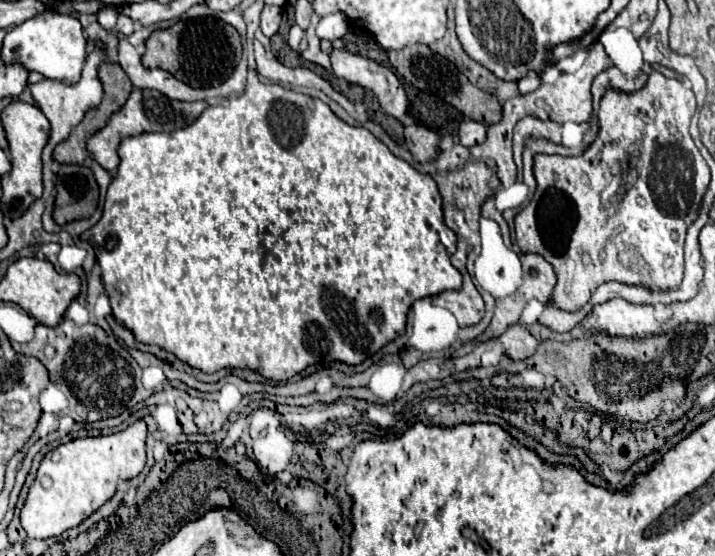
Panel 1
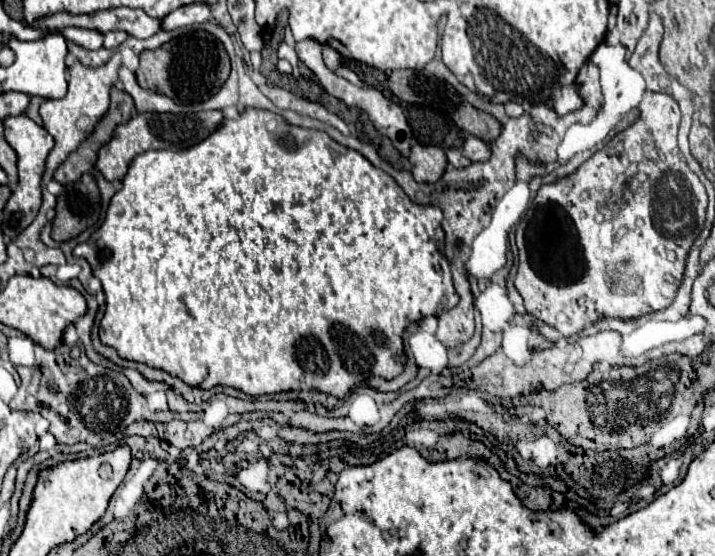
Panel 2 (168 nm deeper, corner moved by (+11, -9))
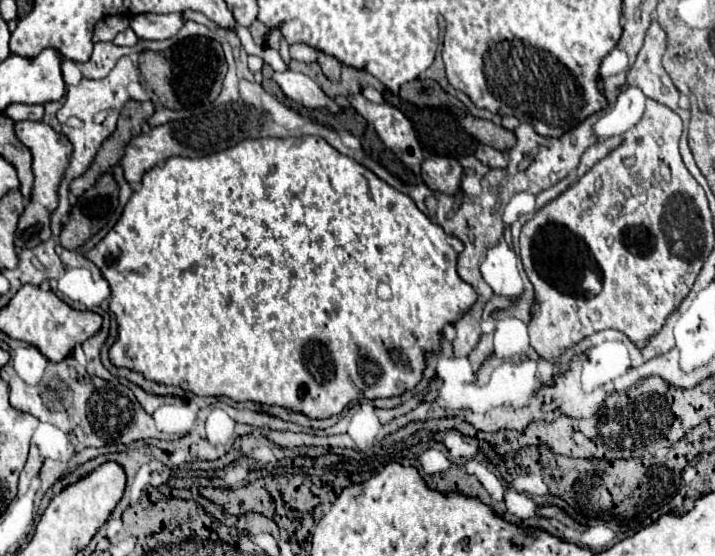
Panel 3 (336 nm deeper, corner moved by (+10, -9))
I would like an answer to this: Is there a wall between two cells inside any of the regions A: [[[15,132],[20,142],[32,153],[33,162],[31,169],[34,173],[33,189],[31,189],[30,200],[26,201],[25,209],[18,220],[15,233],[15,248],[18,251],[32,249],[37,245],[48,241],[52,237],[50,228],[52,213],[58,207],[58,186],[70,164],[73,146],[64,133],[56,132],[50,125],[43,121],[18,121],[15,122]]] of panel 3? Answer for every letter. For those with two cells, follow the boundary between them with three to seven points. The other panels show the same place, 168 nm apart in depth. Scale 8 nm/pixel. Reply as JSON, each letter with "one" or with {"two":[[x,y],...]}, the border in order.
{"A":"one"}

